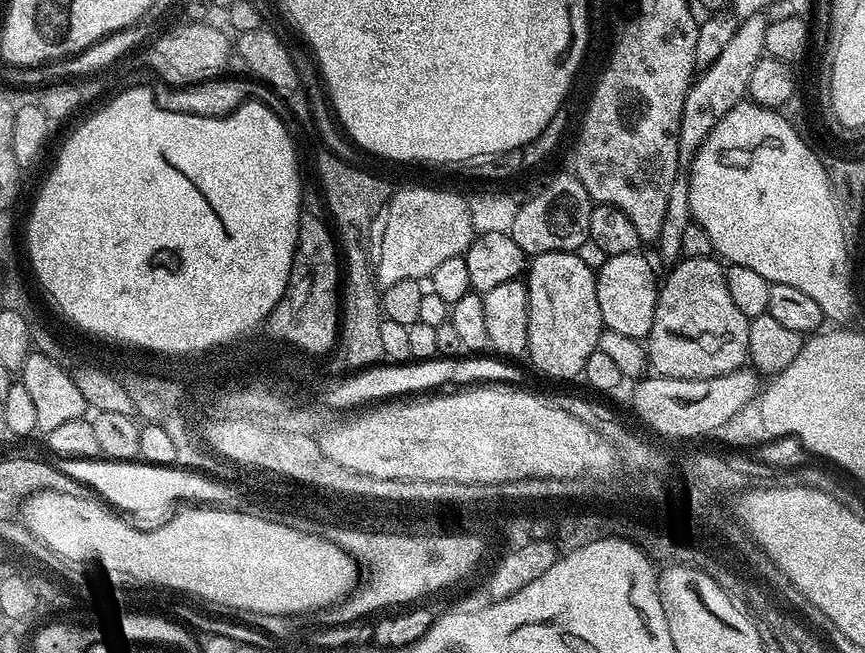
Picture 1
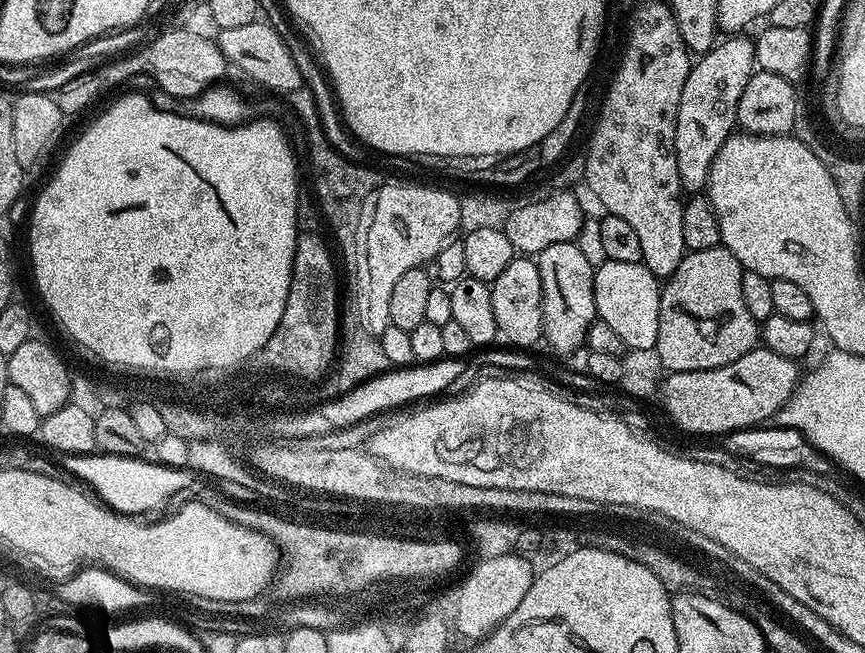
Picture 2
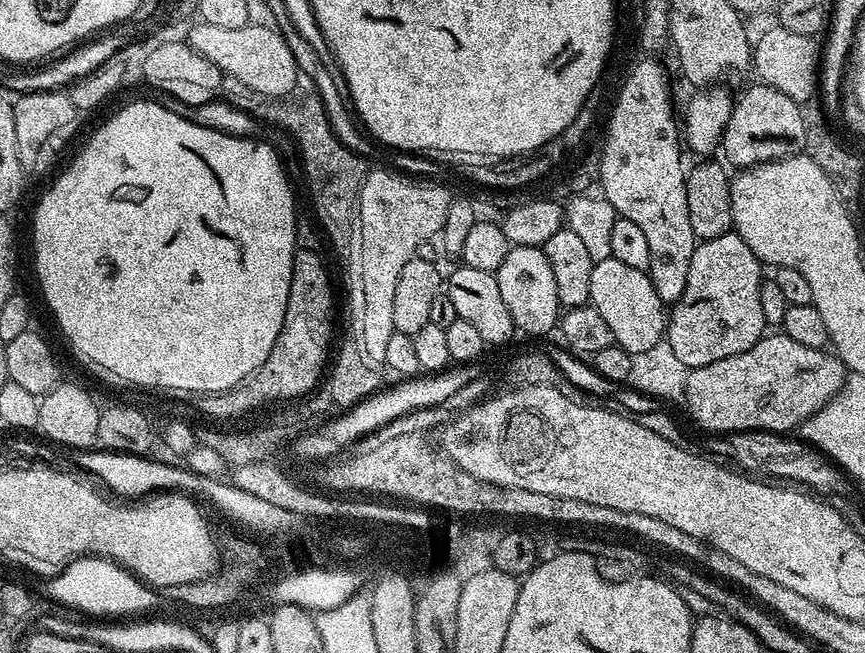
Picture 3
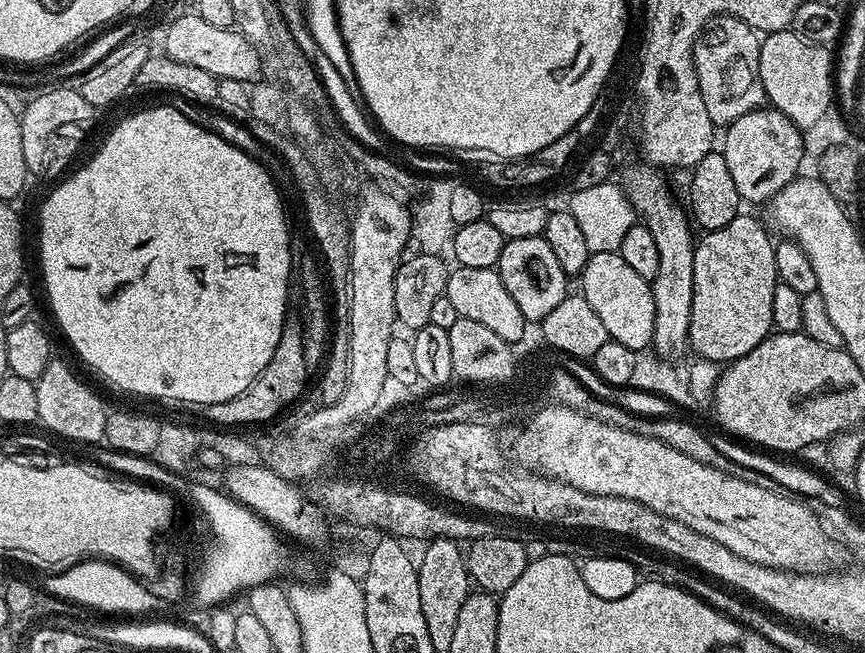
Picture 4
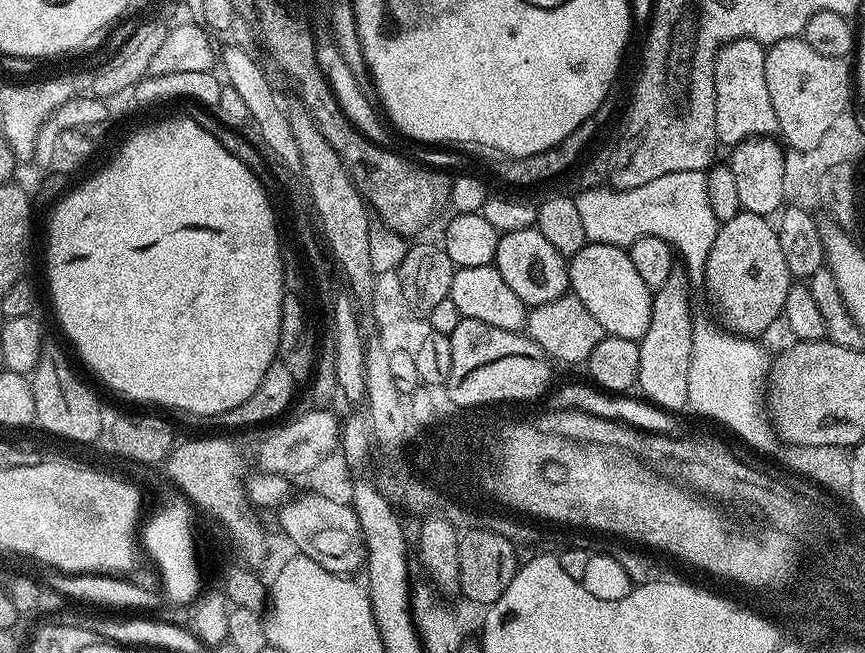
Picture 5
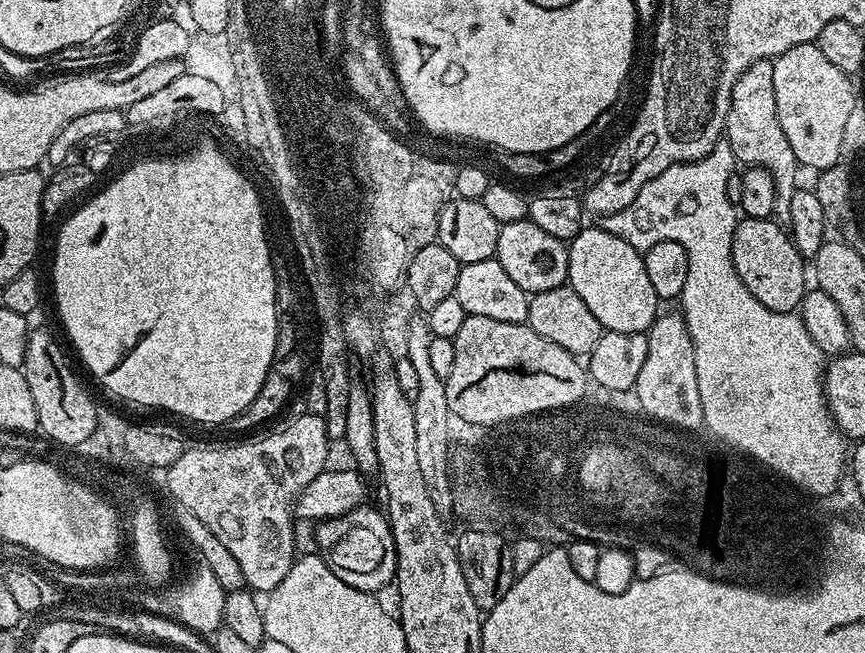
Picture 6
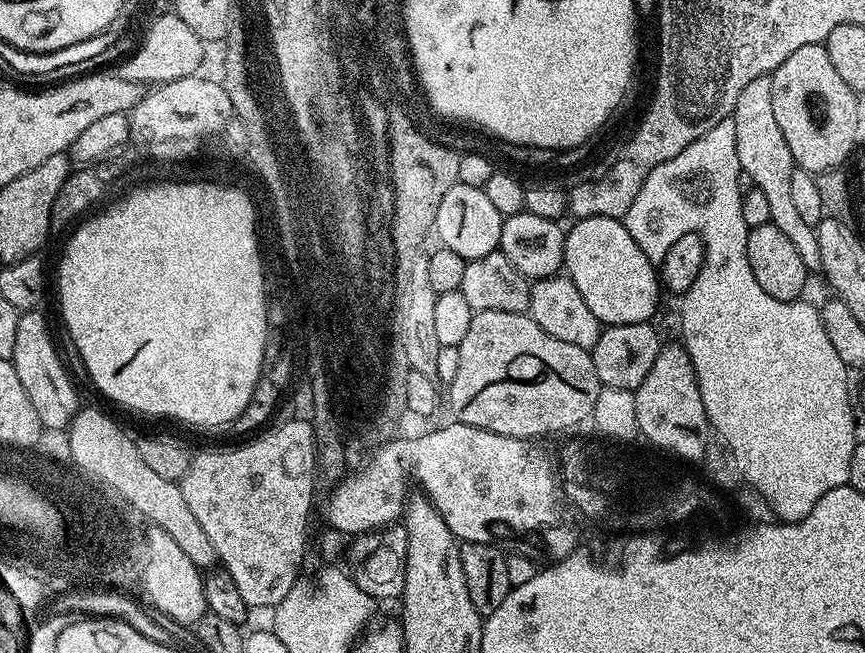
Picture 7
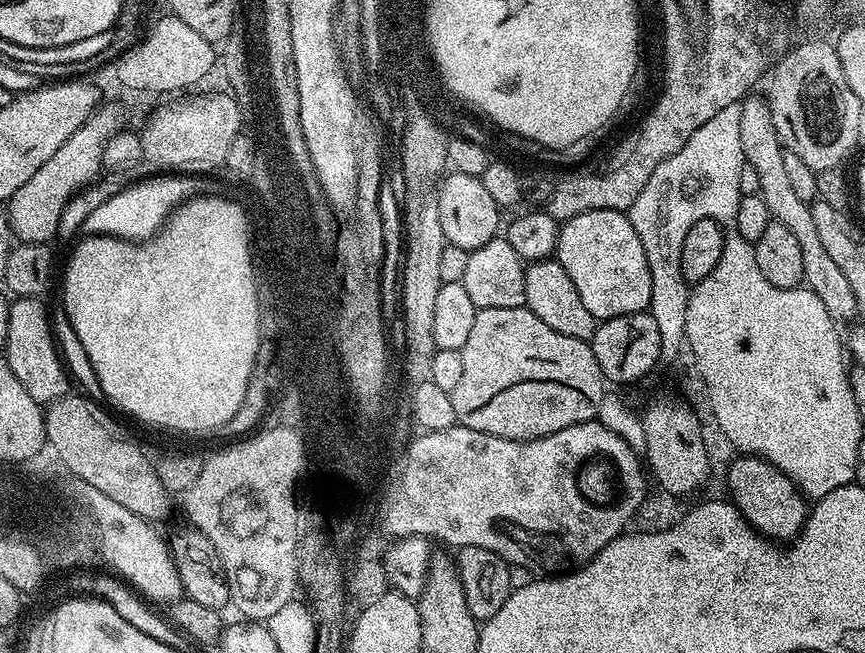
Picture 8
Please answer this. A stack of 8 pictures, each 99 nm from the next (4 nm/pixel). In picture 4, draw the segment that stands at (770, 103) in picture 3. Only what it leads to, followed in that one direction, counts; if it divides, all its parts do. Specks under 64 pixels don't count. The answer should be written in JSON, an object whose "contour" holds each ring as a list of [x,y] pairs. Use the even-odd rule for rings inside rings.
{"contour":[[[761,106],[742,114],[723,129],[722,151],[726,166],[734,177],[741,201],[767,205],[791,180],[801,175],[800,163],[805,163],[805,133],[777,108]]]}

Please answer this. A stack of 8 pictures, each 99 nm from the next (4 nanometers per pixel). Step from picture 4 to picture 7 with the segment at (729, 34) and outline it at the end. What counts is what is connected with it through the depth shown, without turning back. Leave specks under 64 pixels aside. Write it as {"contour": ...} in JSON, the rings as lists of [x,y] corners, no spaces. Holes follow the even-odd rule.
{"contour":[[[771,75],[754,78],[749,82],[742,94],[738,94],[738,102],[734,106],[731,119],[734,122],[735,137],[737,138],[738,162],[741,172],[750,174],[753,188],[762,190],[770,205],[770,222],[786,234],[786,238],[794,250],[798,250],[798,258],[808,267],[809,273],[820,272],[820,251],[818,238],[813,225],[803,221],[794,206],[790,194],[790,178],[794,171],[794,161],[790,154],[790,146],[786,146],[786,138],[774,115],[774,90]]]}

